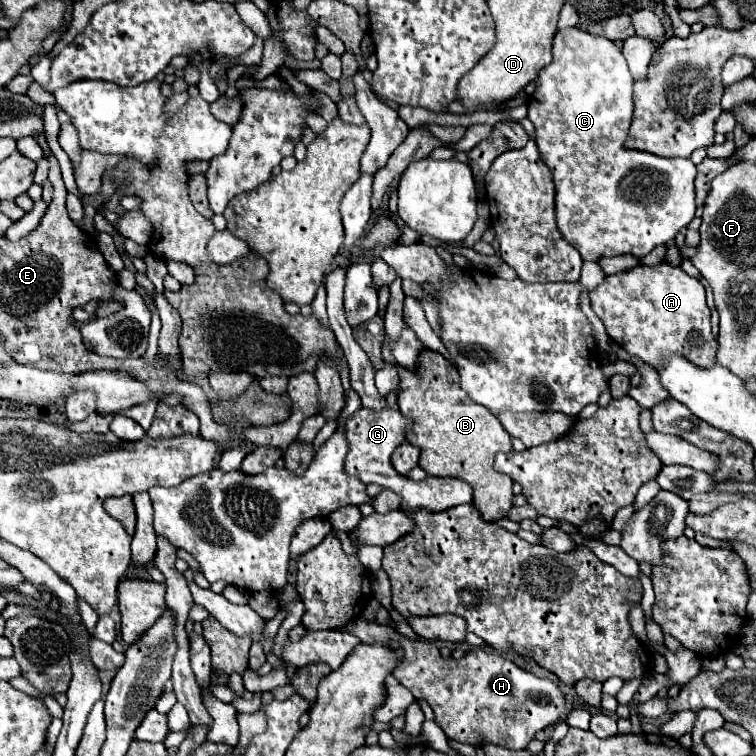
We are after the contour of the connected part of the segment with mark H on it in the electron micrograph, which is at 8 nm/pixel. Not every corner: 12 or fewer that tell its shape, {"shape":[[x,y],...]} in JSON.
{"shape":[[354,619],[400,647],[392,675],[450,739],[526,749],[568,715],[554,681],[498,653],[432,641]]}

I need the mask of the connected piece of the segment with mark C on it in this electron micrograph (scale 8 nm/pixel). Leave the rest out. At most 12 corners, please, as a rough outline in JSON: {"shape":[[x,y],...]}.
{"shape":[[560,29],[528,119],[584,261],[696,213],[696,165],[624,149],[632,77]]}

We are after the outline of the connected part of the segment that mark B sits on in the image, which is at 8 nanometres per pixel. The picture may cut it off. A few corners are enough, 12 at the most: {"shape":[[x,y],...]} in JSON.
{"shape":[[424,349],[400,373],[406,441],[428,475],[472,485],[498,521],[512,479],[494,469],[512,439],[472,403],[456,369]]}

